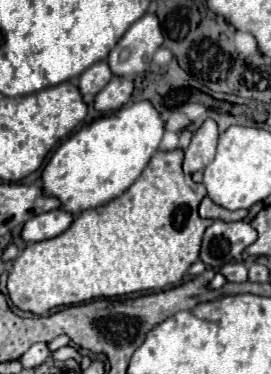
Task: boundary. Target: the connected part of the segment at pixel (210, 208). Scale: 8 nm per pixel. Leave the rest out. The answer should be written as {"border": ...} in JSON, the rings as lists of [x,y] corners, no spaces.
{"border":[[[208,196],[200,202],[200,216],[202,218],[212,218],[212,220],[216,220],[216,218],[220,218],[220,220],[242,220],[246,214],[248,214],[248,210],[226,210],[226,208],[220,208],[218,204],[214,204]]]}

